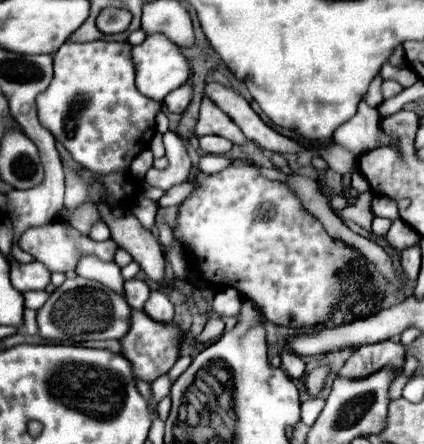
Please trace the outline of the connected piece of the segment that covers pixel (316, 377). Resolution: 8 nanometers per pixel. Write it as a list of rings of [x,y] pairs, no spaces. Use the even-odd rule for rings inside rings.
[[[317,366],[309,374],[305,374],[305,388],[309,396],[317,396],[325,388],[329,374],[331,374],[331,366]]]

